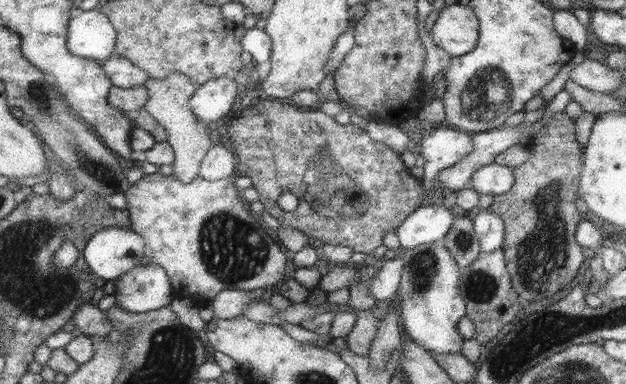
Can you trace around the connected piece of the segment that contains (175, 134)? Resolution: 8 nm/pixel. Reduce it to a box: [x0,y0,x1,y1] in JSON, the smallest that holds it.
[145,73,215,184]

